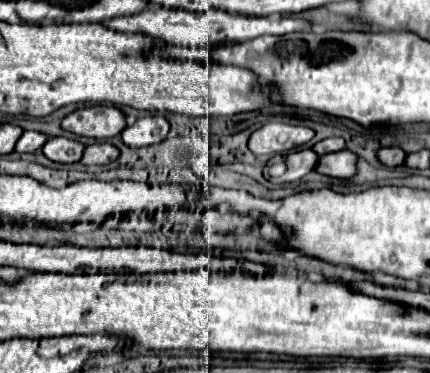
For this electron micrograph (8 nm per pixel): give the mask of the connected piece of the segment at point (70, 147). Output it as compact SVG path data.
M51 138L43 146L43 154L53 162L79 162L83 154L83 144L69 138Z

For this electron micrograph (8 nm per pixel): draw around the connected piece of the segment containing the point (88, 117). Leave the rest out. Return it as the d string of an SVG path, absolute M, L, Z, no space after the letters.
M89 106L71 112L61 120L63 130L87 138L113 138L125 128L125 116L115 106Z

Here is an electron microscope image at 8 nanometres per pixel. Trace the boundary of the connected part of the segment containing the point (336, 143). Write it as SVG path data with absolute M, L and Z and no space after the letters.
M325 138L325 140L321 140L321 142L317 142L317 144L313 146L313 150L315 150L319 156L329 154L329 152L339 152L339 150L343 150L343 148L345 148L345 140L343 140L343 138Z

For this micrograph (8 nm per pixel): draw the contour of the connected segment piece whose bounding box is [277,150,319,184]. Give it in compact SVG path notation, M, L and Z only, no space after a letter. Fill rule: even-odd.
M299 150L299 152L287 154L285 156L287 170L277 178L277 182L279 184L285 184L285 182L301 180L305 174L309 174L315 168L317 160L319 160L319 156L315 156L313 150Z

